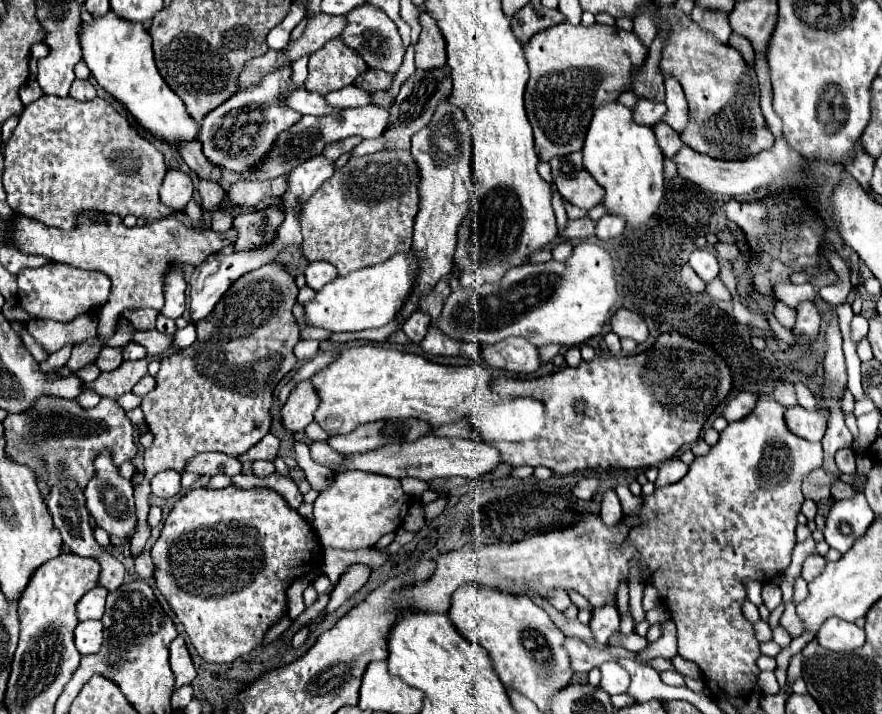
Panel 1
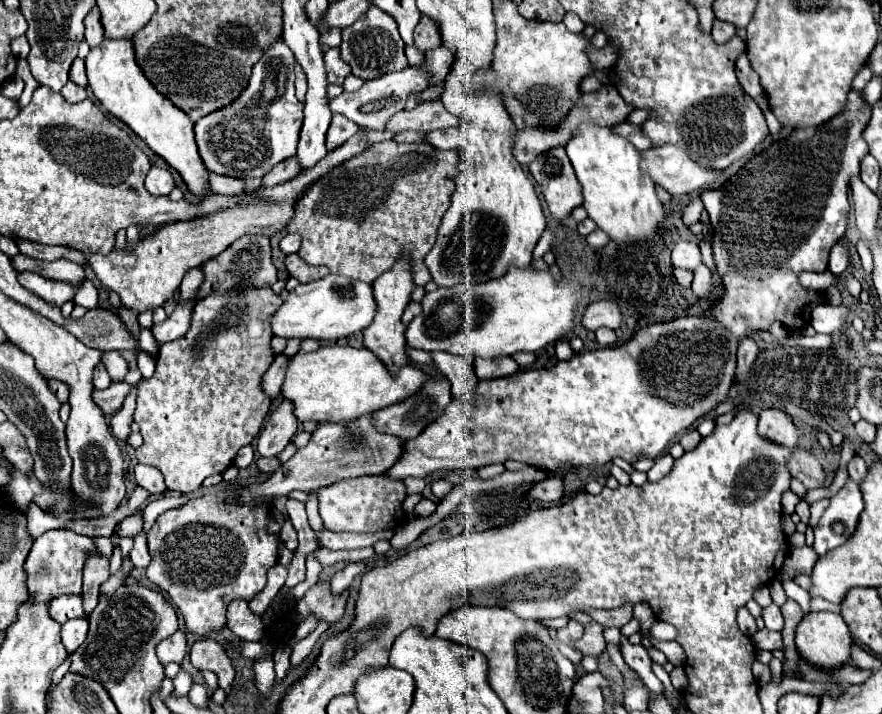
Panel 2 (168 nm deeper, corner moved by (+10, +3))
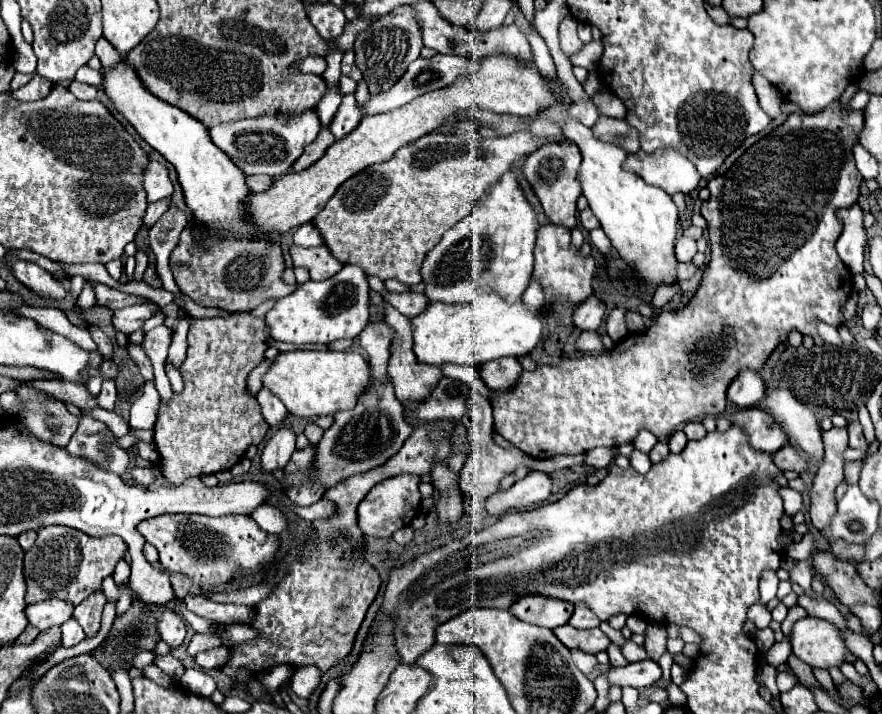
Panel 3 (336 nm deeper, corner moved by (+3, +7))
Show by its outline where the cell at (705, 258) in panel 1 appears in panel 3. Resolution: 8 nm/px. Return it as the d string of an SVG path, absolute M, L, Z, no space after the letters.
M681 236L681 238L675 242L675 256L677 256L679 262L691 262L695 254L697 254L697 244L695 244L693 238Z

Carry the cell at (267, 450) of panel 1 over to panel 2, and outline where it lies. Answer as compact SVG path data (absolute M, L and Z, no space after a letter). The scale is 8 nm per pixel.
M244 446L244 448L238 452L234 464L236 464L238 468L248 468L248 466L252 464L252 458L254 458L254 448L252 448L252 446Z

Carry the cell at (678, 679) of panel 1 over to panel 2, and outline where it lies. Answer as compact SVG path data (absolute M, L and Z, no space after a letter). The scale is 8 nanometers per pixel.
M622 636L622 658L624 662L642 678L642 682L652 690L652 692L662 692L663 685L652 672L652 660L648 658L646 654L648 650L640 644L640 646L634 646L628 642L626 636Z

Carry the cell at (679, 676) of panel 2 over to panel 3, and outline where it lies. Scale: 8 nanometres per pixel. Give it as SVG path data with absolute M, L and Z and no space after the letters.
M641 660L627 664L625 668L609 668L609 684L611 686L633 686L633 688L643 688L651 686L661 678L661 668L653 660Z

